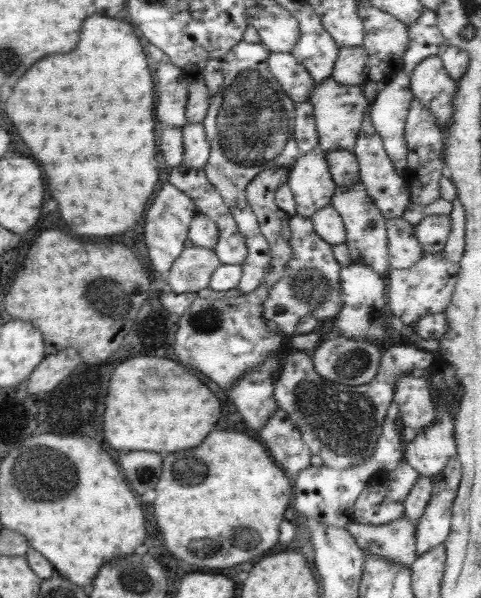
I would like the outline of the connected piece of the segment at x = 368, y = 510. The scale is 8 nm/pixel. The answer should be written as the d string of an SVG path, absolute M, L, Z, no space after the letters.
M405 459L394 470L372 476L354 503L352 519L357 523L380 525L400 518L404 514L406 497L418 477L418 471L412 468Z

